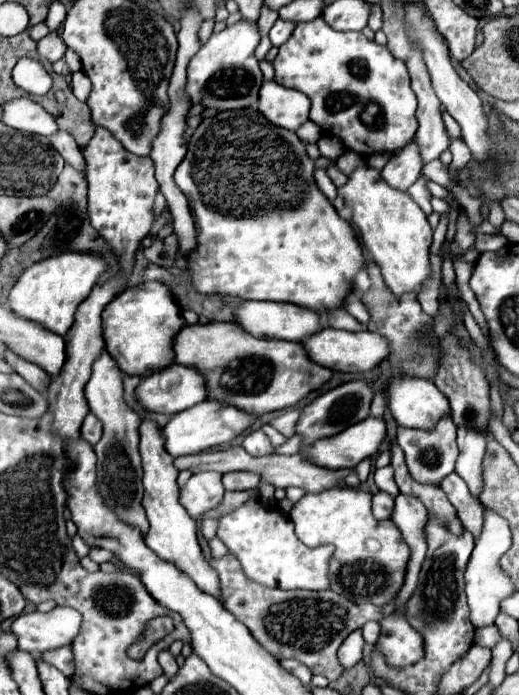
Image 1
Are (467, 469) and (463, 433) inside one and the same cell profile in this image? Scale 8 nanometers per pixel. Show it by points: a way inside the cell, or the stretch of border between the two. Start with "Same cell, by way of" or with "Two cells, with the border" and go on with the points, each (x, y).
Same cell, by way of (468, 468), (462, 444), (462, 435)

